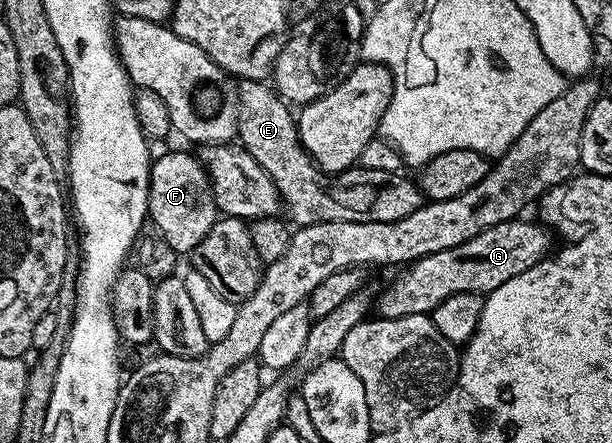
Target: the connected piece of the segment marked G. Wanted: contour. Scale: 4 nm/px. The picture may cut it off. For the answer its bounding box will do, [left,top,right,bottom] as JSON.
[375,219,551,319]

